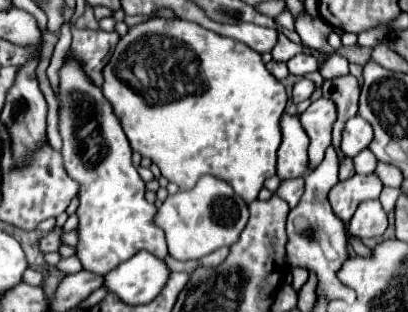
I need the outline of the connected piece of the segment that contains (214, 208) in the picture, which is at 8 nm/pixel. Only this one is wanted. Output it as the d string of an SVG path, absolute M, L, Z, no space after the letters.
M205 175L197 181L191 191L179 191L175 195L167 195L163 205L157 209L153 223L163 229L167 251L173 259L189 261L201 259L207 253L233 245L239 239L245 223L249 219L249 209L239 195L235 195L233 187L221 179Z

